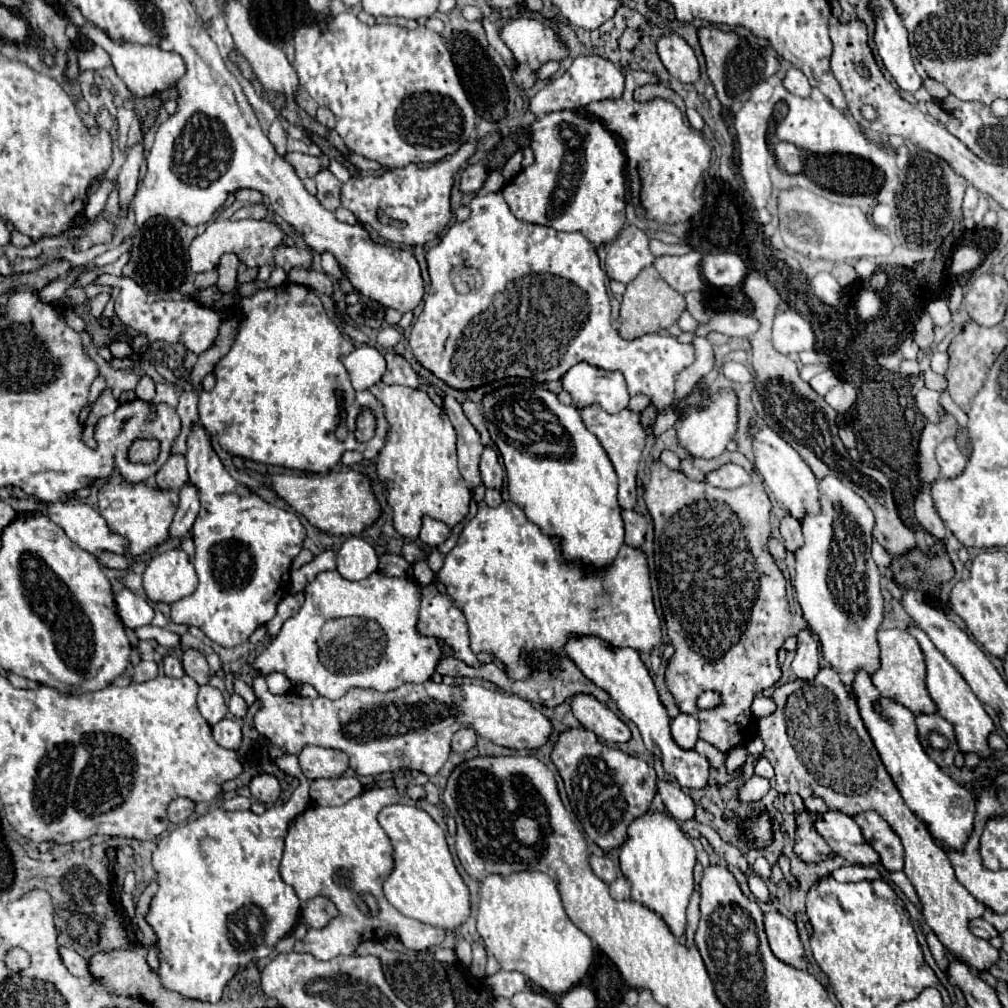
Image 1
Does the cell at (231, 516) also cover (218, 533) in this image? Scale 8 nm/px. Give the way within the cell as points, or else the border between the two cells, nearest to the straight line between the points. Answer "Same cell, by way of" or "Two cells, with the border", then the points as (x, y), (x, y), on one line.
Same cell, by way of (227, 527)

